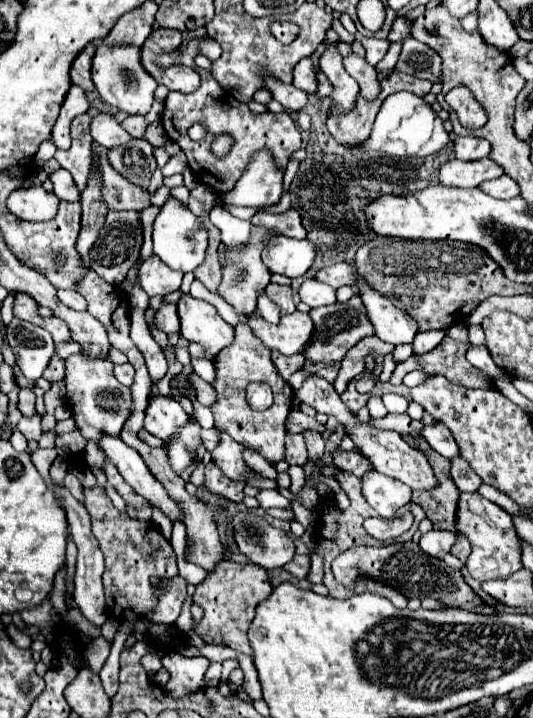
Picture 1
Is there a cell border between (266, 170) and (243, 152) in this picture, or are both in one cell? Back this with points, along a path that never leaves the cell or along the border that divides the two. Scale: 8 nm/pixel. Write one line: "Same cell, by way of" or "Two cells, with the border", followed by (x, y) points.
Two cells, with the border (218, 194), (234, 188), (234, 183), (237, 183), (237, 180), (245, 173), (253, 156), (261, 150), (269, 151), (278, 169), (284, 173)

